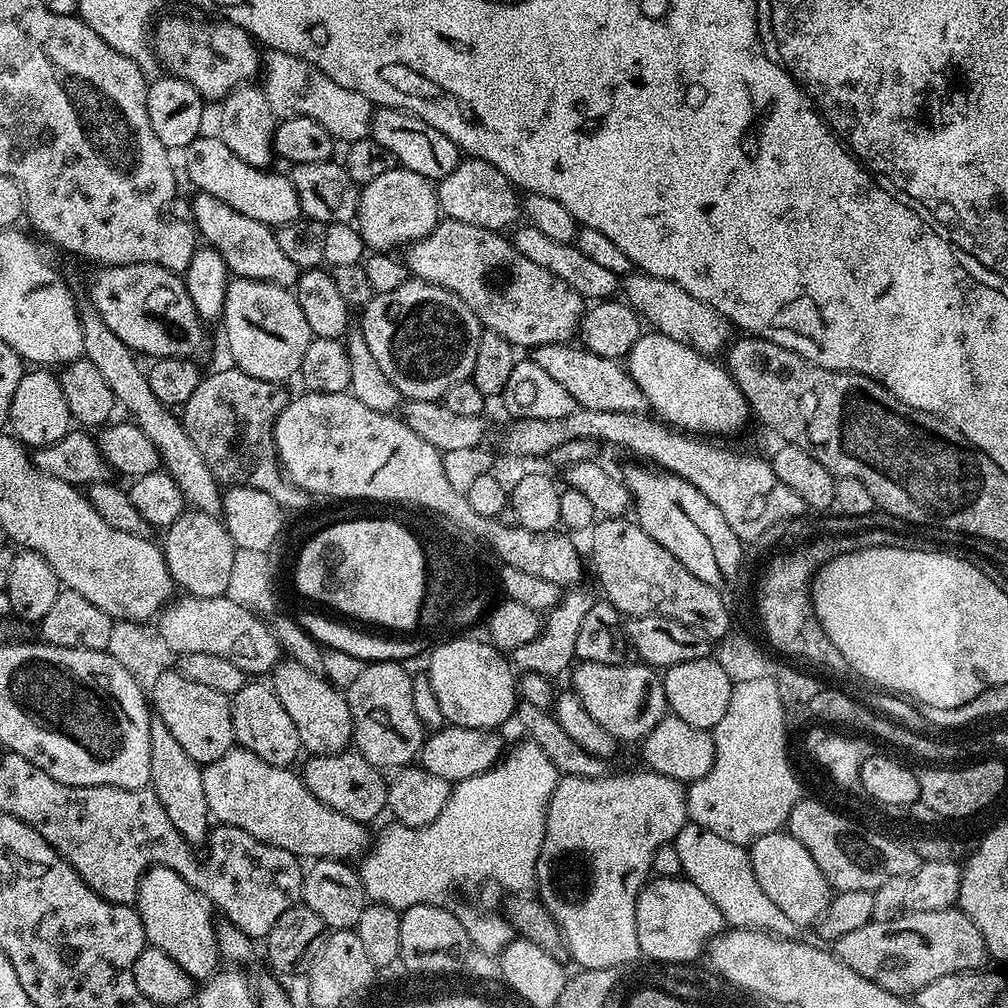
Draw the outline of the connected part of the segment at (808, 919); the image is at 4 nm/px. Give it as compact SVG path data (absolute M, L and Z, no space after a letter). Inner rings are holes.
M787 830L762 834L752 841L748 857L750 866L754 866L754 878L758 878L758 886L766 890L766 895L778 905L782 914L786 914L786 918L790 918L790 922L804 926L815 925L819 921L828 909L830 885L818 862L810 858L810 850L806 850L798 838L794 838Z

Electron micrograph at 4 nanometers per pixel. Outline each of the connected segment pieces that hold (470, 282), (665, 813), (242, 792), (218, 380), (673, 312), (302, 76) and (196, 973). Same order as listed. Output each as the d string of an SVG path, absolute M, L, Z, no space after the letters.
M444 218L434 231L426 234L426 238L407 245L402 255L405 260L403 263L415 279L437 284L458 294L458 298L462 298L462 302L466 302L466 306L474 310L487 331L502 334L502 338L509 340L517 349L531 350L543 344L563 344L571 341L571 336L575 332L577 335L581 327L586 311L584 297L566 286L562 278L554 278L550 270L542 270L542 266L530 262L530 258L518 254L507 235L491 232L482 226L470 226L470 222Z
M643 771L598 778L560 776L548 803L544 841L534 861L534 888L546 910L554 914L554 922L558 922L562 930L573 961L577 965L580 963L581 969L612 968L621 960L631 959L640 949L636 925L638 894L653 875L654 854L663 844L673 843L679 837L682 826L689 823L685 785L657 772Z
M233 746L218 762L202 768L202 790L206 790L209 813L217 816L220 824L229 824L246 830L254 838L301 858L327 858L355 861L370 847L370 832L354 818L338 814L330 806L318 802L291 767L279 768L262 762L258 754Z
M235 366L220 368L209 376L201 375L190 398L182 405L182 423L217 482L262 490L262 494L270 494L281 508L291 510L306 507L310 494L284 475L276 453L276 419L290 399L284 388L287 387L283 383L254 378Z
M633 270L623 277L622 292L625 292L626 303L638 313L641 321L655 331L666 334L666 338L674 338L674 342L682 342L682 346L690 346L703 356L713 358L719 357L719 352L721 355L727 349L733 335L731 332L734 332L733 325L728 323L725 316L718 314L714 306L706 306L706 302L694 298L694 294L686 294L682 286L666 278L654 278L645 272Z
M268 50L262 56L262 80L263 76L266 102L270 102L270 110L274 110L280 120L314 118L318 126L332 135L333 141L344 140L345 145L371 137L374 105L370 98L366 98L366 94L358 94L358 90L346 90L346 86L338 86L334 78L310 62L282 50Z
M159 866L148 869L140 880L140 889L134 905L142 918L144 939L151 947L170 954L193 982L203 982L216 975L222 964L214 909L195 888L192 888L174 870Z

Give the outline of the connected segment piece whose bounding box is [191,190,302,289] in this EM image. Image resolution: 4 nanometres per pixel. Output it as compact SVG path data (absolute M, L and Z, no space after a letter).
M208 190L197 191L191 197L194 210L194 227L199 239L218 254L226 262L229 273L242 280L261 280L291 289L299 281L302 270L294 266L294 261L278 246L275 231L267 228L260 218L246 218L246 214L238 214L238 210L231 203L211 196Z

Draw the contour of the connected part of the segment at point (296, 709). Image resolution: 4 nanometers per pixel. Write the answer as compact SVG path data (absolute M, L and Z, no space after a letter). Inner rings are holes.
M290 659L277 664L270 673L270 686L298 729L301 749L314 756L342 752L352 744L352 719L345 693L327 684L324 678Z

